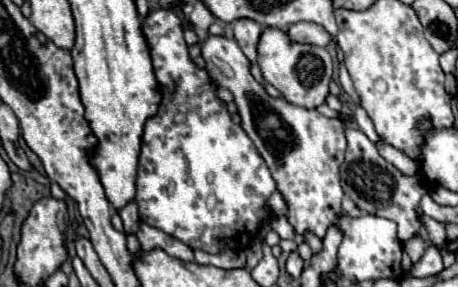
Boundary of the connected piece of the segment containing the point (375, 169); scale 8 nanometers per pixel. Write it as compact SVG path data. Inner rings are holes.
M347 128L347 152L345 162L341 166L341 186L343 192L367 214L377 214L381 218L389 218L399 226L399 240L407 242L421 230L421 222L417 216L419 198L427 192L423 182L417 176L403 176L393 164L389 164L377 150L377 146L361 132Z

